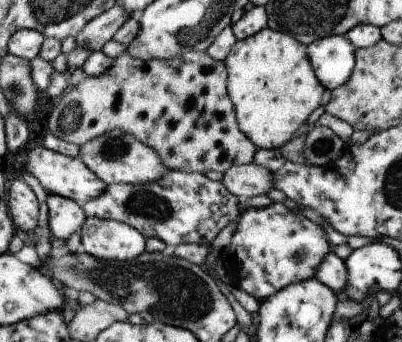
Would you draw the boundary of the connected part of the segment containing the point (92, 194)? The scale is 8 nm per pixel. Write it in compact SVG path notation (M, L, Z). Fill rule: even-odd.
M32 145L31 149L27 151L26 168L47 194L57 194L72 199L80 206L86 201L101 195L108 186L81 161L81 158L70 158L43 146Z

